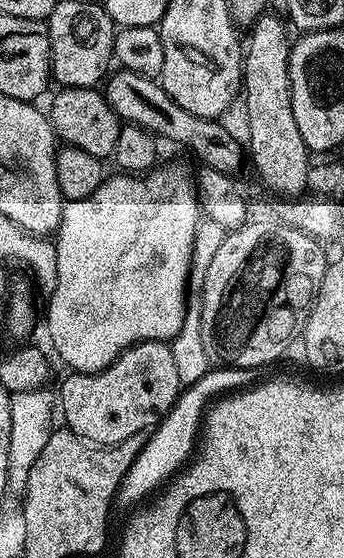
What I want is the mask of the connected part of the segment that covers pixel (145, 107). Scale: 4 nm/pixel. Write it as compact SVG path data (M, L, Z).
M119 70L116 73L115 77L112 75L106 81L105 95L109 106L118 114L120 121L136 124L156 138L164 136L165 139L172 140L173 143L180 144L183 148L188 148L199 159L200 165L212 167L213 170L235 174L238 168L242 166L243 160L245 164L244 145L239 144L236 139L230 136L218 119L195 117L188 111L181 110L181 106L177 106L177 102L173 102L169 98L169 94L164 90L162 83L156 82L150 76L138 76L126 70Z

